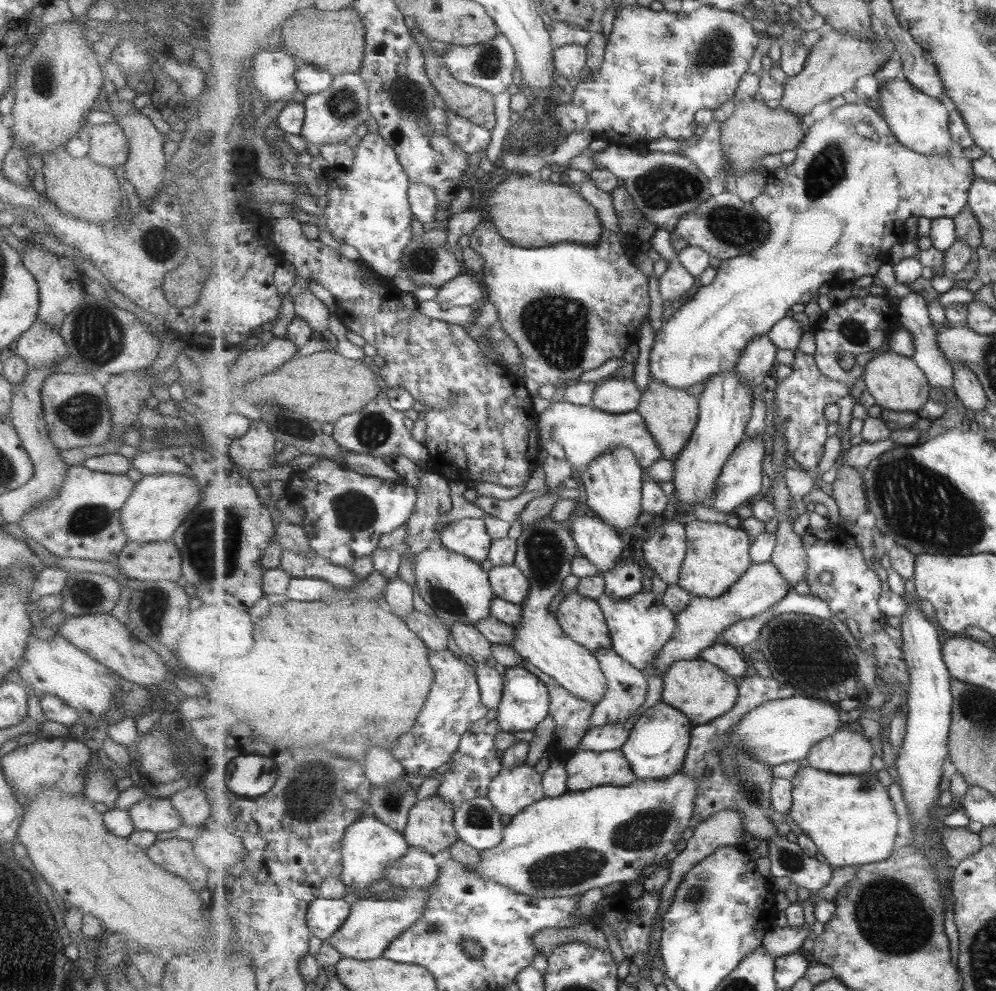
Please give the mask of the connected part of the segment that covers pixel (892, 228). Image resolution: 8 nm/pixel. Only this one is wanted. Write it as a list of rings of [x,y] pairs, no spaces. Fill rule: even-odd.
[[[865,100],[864,104],[845,103],[845,106],[837,107],[833,114],[829,114],[822,120],[809,122],[805,138],[799,143],[796,152],[796,159],[791,164],[769,172],[769,180],[765,192],[751,202],[754,209],[770,224],[770,231],[764,245],[752,252],[752,254],[739,255],[722,261],[717,268],[716,279],[709,286],[700,287],[692,299],[681,305],[657,332],[655,345],[650,353],[651,376],[652,378],[657,378],[657,382],[661,382],[665,386],[683,388],[685,390],[685,388],[691,388],[695,384],[708,381],[721,372],[733,370],[738,366],[740,358],[751,341],[755,341],[761,335],[769,335],[775,325],[787,317],[787,312],[795,304],[807,304],[809,300],[816,298],[818,294],[824,292],[829,286],[836,285],[841,280],[857,280],[864,276],[875,277],[875,274],[879,272],[879,268],[883,264],[890,263],[891,251],[894,246],[909,240],[905,234],[905,220],[909,220],[911,216],[924,216],[931,221],[943,217],[954,219],[958,214],[961,214],[963,209],[968,206],[970,188],[974,185],[974,180],[976,179],[972,160],[970,159],[951,156],[950,153],[927,156],[911,150],[910,147],[903,146],[903,143],[895,136],[884,116],[881,116],[875,108],[867,106]]]

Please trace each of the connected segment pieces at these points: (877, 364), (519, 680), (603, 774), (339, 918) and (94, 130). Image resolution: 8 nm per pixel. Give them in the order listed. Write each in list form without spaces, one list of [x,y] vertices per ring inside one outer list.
[[[895,352],[879,354],[866,364],[863,373],[868,392],[882,410],[915,411],[917,413],[929,397],[931,398],[932,386],[929,379],[913,358]]]
[[[525,666],[508,667],[504,673],[504,695],[498,706],[498,721],[505,732],[534,731],[550,715],[550,690],[546,682]]]
[[[579,750],[565,765],[569,773],[569,791],[590,790],[598,786],[631,786],[638,780],[622,750]]]
[[[319,897],[310,904],[306,915],[312,935],[325,942],[339,932],[351,914],[352,903]]]
[[[116,123],[89,127],[88,157],[95,163],[120,171],[128,157],[128,142]]]

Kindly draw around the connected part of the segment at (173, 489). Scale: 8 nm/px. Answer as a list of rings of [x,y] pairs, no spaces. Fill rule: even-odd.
[[[182,474],[143,475],[120,510],[120,525],[128,541],[157,542],[171,540],[174,530],[198,506],[202,492],[193,477]]]

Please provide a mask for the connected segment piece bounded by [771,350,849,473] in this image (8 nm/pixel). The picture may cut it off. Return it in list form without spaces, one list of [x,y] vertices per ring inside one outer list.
[[[799,350],[796,352],[795,363],[791,366],[792,373],[785,380],[778,382],[774,390],[775,406],[771,406],[771,412],[775,412],[775,424],[783,427],[787,435],[787,450],[803,470],[810,473],[821,465],[825,454],[825,442],[829,438],[827,428],[829,423],[825,420],[825,406],[819,406],[819,400],[837,400],[849,395],[849,385],[841,382],[829,381],[815,364],[813,355],[805,354]]]

